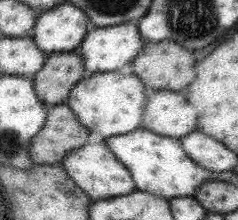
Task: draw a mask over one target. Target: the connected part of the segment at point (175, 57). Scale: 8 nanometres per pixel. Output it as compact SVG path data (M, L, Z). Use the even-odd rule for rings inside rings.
M172 41L148 42L129 61L129 70L148 92L182 91L192 79L192 55Z

